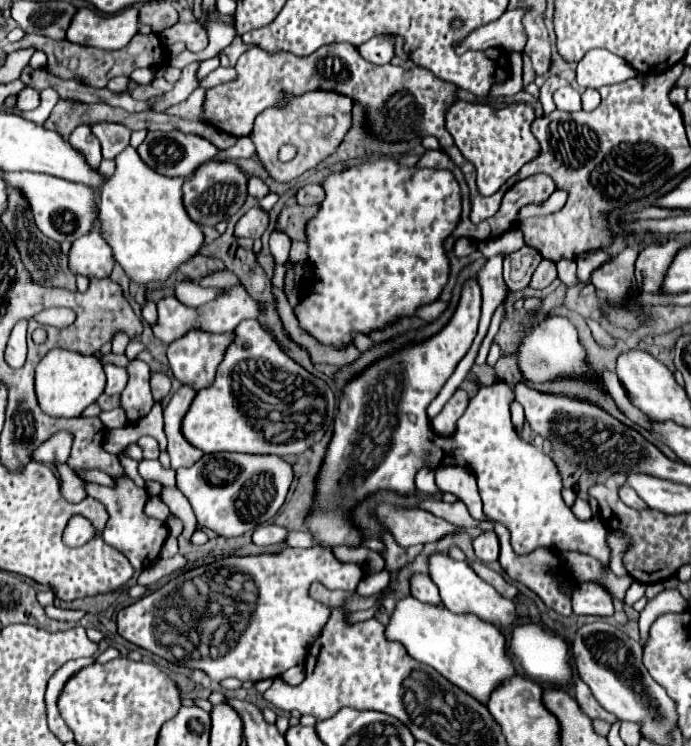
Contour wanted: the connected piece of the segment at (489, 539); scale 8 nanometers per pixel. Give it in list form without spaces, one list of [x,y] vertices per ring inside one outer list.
[[[483,532],[479,538],[473,540],[473,548],[475,556],[485,564],[491,564],[499,558],[499,540],[495,532]]]

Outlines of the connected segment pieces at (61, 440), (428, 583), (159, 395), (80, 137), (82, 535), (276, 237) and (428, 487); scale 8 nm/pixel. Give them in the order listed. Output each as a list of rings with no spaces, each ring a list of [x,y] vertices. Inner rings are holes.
[[[57,432],[45,444],[41,444],[41,448],[33,452],[33,460],[51,464],[51,466],[67,464],[69,454],[71,454],[71,438],[73,436],[69,432]]]
[[[413,576],[411,580],[411,592],[417,600],[421,602],[427,602],[427,604],[441,604],[441,598],[439,598],[439,592],[437,592],[437,586],[433,584],[433,580],[429,576]]]
[[[161,372],[151,374],[151,392],[153,392],[155,400],[163,400],[167,396],[169,388],[171,388],[171,380],[165,374],[161,374]]]
[[[81,124],[77,126],[77,130],[69,136],[69,142],[81,150],[81,154],[87,156],[87,160],[91,160],[91,166],[99,166],[99,162],[103,160],[101,146],[97,136],[91,132],[89,124]]]
[[[75,514],[69,518],[65,532],[63,532],[63,542],[69,546],[83,546],[89,540],[93,540],[95,536],[99,536],[101,532],[97,532],[97,528],[81,514]]]
[[[278,230],[272,231],[269,238],[270,251],[277,264],[285,264],[290,261],[291,239],[284,233]]]
[[[421,470],[417,476],[415,476],[415,484],[417,484],[417,490],[421,490],[423,494],[427,496],[439,496],[439,488],[433,480],[433,470]]]

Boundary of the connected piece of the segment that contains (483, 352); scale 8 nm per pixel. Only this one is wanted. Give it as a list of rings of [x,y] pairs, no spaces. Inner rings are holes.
[[[493,322],[493,328],[489,330],[489,334],[483,338],[483,342],[481,342],[481,346],[479,346],[479,352],[477,352],[477,358],[475,358],[475,364],[477,364],[477,366],[485,364],[487,354],[489,354],[489,346],[491,346],[491,342],[493,342],[495,332],[497,332],[497,326],[495,326],[495,322]]]

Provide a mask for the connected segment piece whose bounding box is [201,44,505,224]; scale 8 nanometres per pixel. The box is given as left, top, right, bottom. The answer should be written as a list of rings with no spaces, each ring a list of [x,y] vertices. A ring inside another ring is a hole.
[[[331,44],[323,46],[309,56],[295,56],[291,52],[265,52],[263,48],[251,46],[235,64],[237,80],[215,86],[207,90],[201,120],[215,126],[221,132],[233,136],[249,136],[253,130],[253,120],[265,108],[285,104],[293,96],[301,96],[313,90],[327,90],[349,96],[351,100],[359,102],[365,110],[365,126],[367,130],[383,140],[383,142],[411,142],[425,136],[435,136],[441,144],[441,150],[461,168],[465,182],[469,186],[471,196],[471,222],[479,224],[481,220],[493,216],[499,208],[499,202],[505,194],[505,188],[499,188],[493,196],[485,198],[477,192],[475,186],[475,168],[461,156],[457,150],[451,134],[445,130],[445,106],[451,104],[455,96],[455,86],[443,82],[429,74],[425,68],[403,70],[393,64],[371,64],[365,62],[357,48],[351,44]],[[399,92],[399,104],[387,106],[387,100]]]

